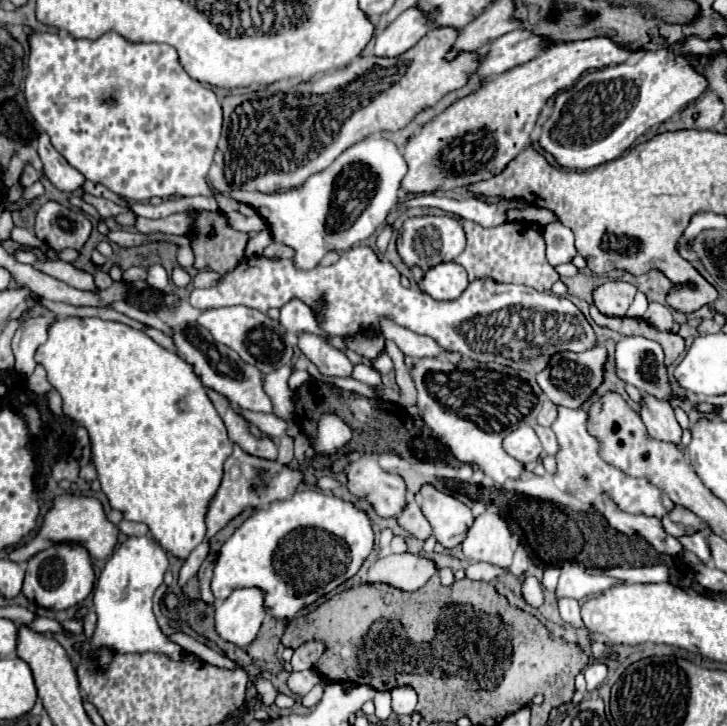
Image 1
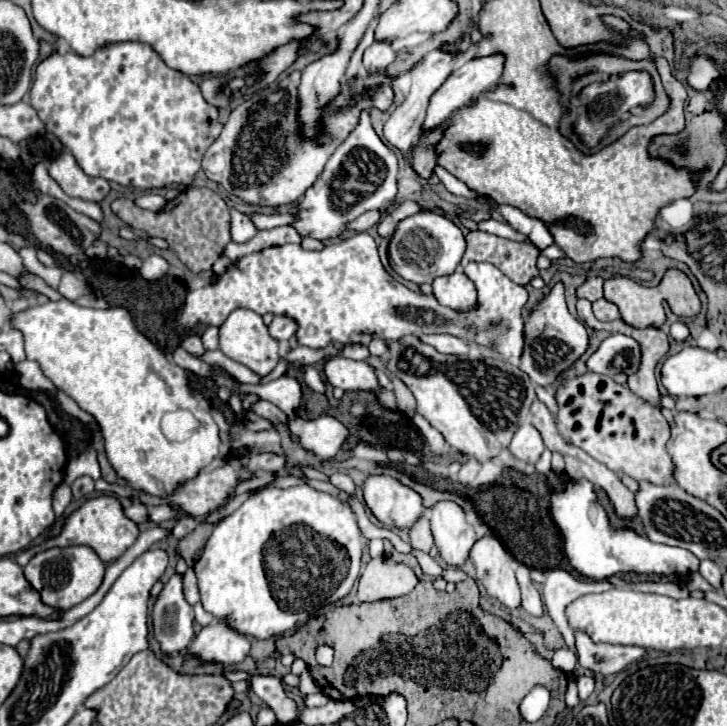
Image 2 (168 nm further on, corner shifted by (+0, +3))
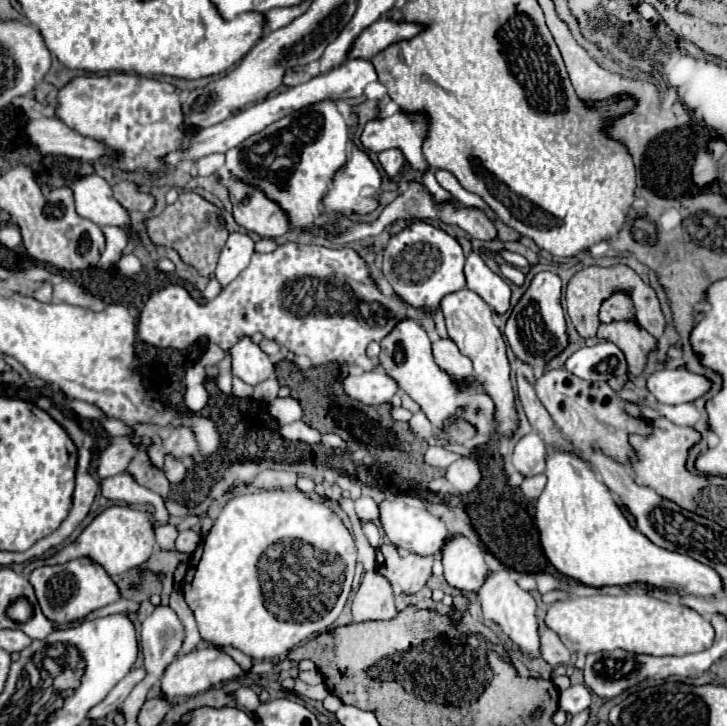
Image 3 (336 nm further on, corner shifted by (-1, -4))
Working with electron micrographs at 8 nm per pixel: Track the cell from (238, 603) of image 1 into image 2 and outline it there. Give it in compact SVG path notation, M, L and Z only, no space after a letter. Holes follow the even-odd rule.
M216 619L214 623L202 627L188 649L204 661L238 665L250 651L250 639L228 625L228 619Z

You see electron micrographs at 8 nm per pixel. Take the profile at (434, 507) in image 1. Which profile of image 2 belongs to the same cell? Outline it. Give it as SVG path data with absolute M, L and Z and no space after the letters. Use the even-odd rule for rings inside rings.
M438 501L430 509L430 525L442 559L448 565L462 565L472 543L478 539L466 523L464 509L454 501Z

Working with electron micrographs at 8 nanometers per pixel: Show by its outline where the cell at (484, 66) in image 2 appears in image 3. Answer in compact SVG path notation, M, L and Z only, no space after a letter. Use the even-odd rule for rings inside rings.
M401 110L389 118L367 122L359 136L363 150L373 154L401 148L417 172L427 168L421 154L421 138L425 138L425 118L421 114L401 114Z

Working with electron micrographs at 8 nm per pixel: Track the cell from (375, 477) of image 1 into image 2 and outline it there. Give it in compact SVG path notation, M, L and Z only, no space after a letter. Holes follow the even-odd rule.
M368 475L362 493L368 509L384 527L408 529L424 511L422 497L388 475Z

